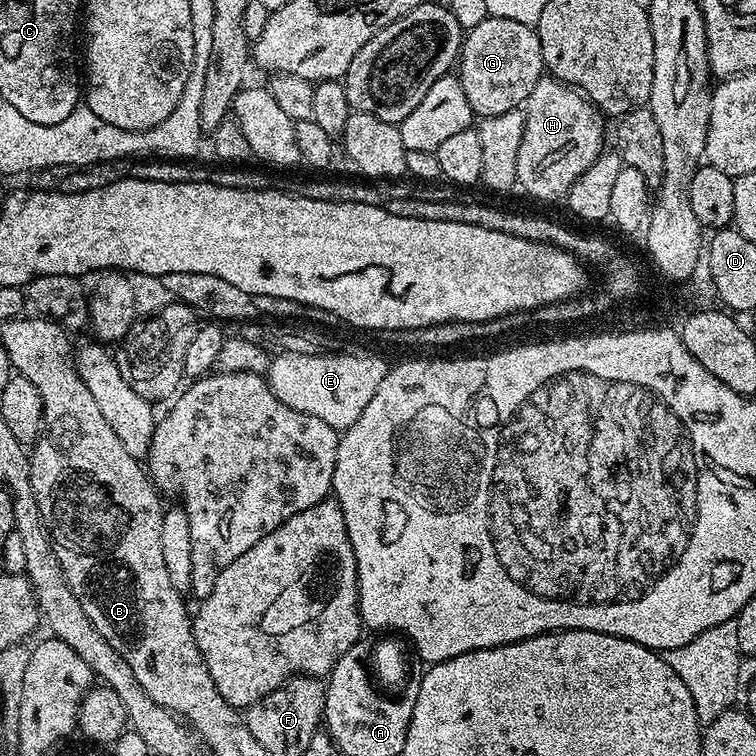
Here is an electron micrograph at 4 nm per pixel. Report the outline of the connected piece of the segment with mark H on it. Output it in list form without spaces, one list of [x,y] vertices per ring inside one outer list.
[[[541,78],[528,95],[524,113],[524,129],[522,130],[522,146],[518,146],[518,174],[516,183],[525,188],[536,200],[560,200],[568,195],[570,186],[590,170],[590,166],[605,151],[604,123],[605,117],[599,108],[584,95],[583,92],[564,84],[555,78]]]

